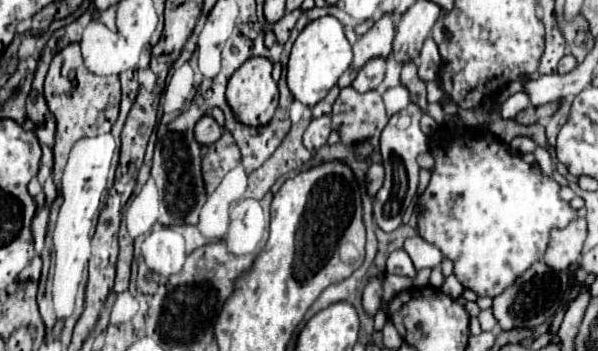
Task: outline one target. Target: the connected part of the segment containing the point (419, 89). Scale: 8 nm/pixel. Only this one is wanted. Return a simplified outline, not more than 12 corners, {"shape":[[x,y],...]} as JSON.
{"shape":[[413,61],[403,63],[401,83],[411,101],[425,109],[425,85]]}

